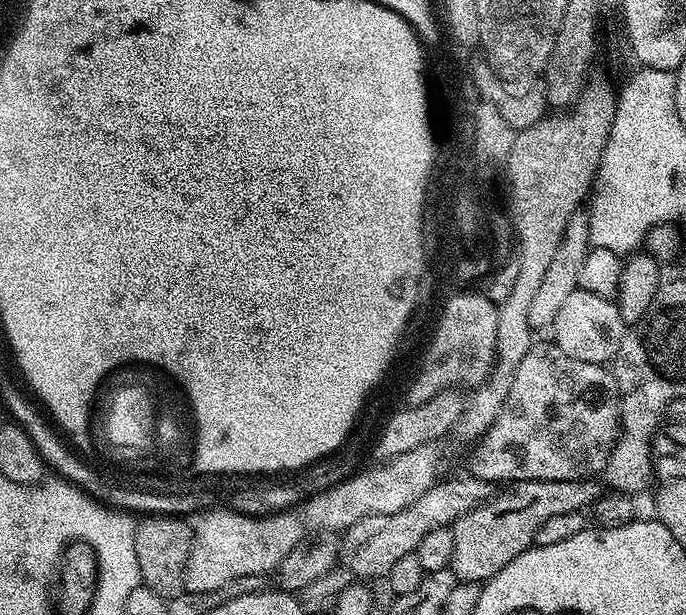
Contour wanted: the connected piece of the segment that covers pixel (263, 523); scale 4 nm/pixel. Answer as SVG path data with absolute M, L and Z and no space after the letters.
M208 510L200 517L200 525L195 525L192 534L192 549L186 562L184 571L184 587L190 592L205 592L206 590L218 590L218 586L226 586L234 582L234 578L242 578L246 574L272 574L279 569L282 558L294 550L305 539L306 524L295 511L285 510L275 514L262 516L245 516L242 512L229 510Z

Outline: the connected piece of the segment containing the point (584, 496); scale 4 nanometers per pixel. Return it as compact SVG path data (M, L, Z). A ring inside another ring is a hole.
M599 479L587 480L521 480L507 490L500 490L482 506L462 514L452 525L454 534L454 558L452 573L457 581L480 584L498 574L502 566L510 566L518 554L536 544L538 526L542 526L558 514L584 512L602 495ZM601 488L601 489L600 489ZM508 491L509 492L504 492Z

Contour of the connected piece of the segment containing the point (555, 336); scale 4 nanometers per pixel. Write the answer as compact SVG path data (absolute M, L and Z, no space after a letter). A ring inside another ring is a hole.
M576 288L562 301L558 310L558 318L550 326L551 339L562 350L562 354L570 354L570 358L578 358L578 362L594 362L607 365L614 357L622 342L626 325L618 310L615 299L598 294L590 294L590 290Z

